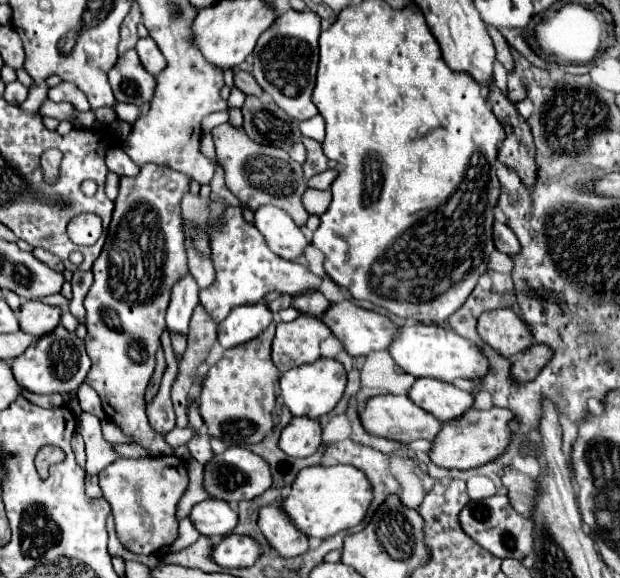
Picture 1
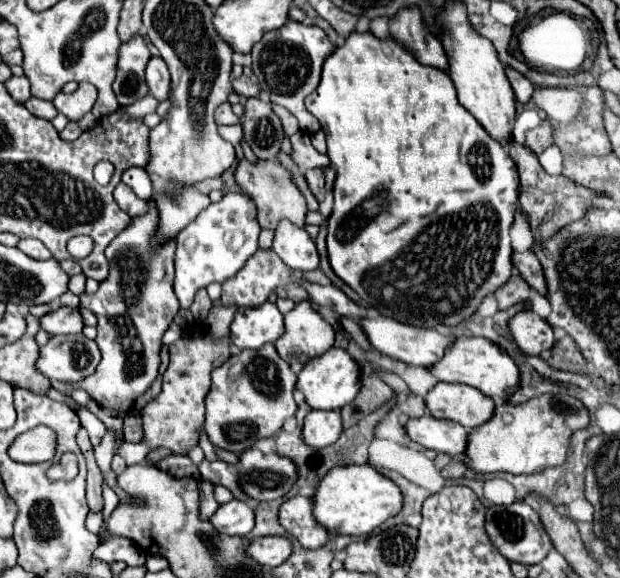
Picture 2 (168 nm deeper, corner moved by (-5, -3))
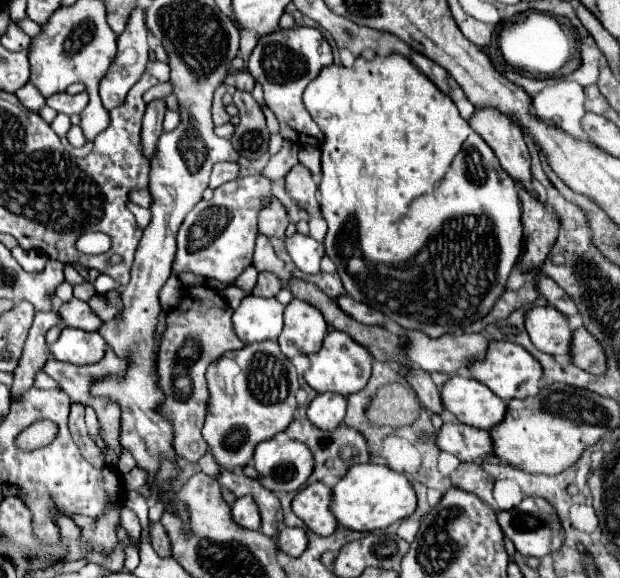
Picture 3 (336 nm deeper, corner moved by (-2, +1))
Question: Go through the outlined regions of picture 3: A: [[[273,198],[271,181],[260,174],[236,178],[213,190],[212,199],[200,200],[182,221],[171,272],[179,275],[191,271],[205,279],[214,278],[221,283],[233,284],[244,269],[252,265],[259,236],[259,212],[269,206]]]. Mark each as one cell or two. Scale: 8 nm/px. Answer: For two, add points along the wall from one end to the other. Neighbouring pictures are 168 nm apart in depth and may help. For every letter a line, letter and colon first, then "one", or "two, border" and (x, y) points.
A: one

